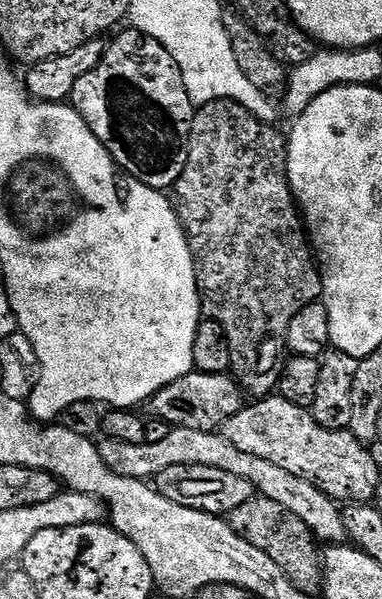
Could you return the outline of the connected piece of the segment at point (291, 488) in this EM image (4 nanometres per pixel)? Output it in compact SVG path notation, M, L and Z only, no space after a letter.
M176 427L164 441L155 443L128 445L128 441L116 441L112 438L107 438L105 442L100 447L102 456L118 475L150 481L172 465L208 465L212 469L228 469L255 484L265 498L280 501L284 509L296 513L296 517L300 517L300 521L308 525L315 540L323 539L323 544L326 545L342 545L347 542L346 517L343 508L335 500L329 499L314 483L309 483L296 473L288 473L288 469L280 469L280 465L264 461L264 457L252 457L252 453L236 449L236 445L232 445L225 434Z

